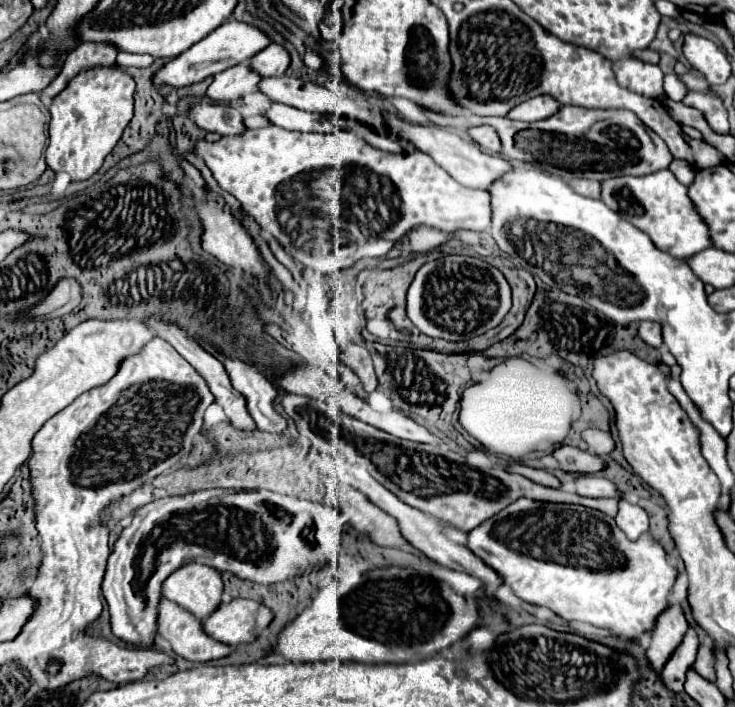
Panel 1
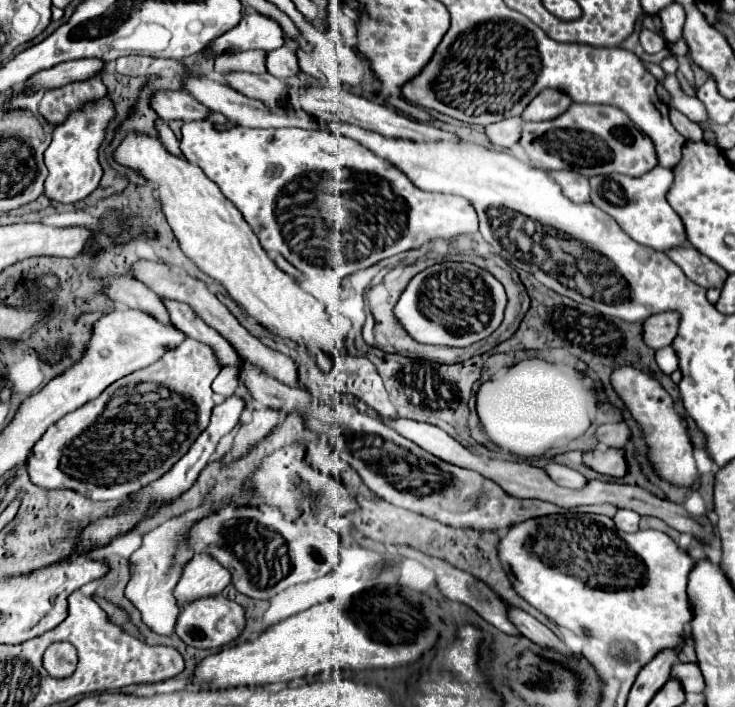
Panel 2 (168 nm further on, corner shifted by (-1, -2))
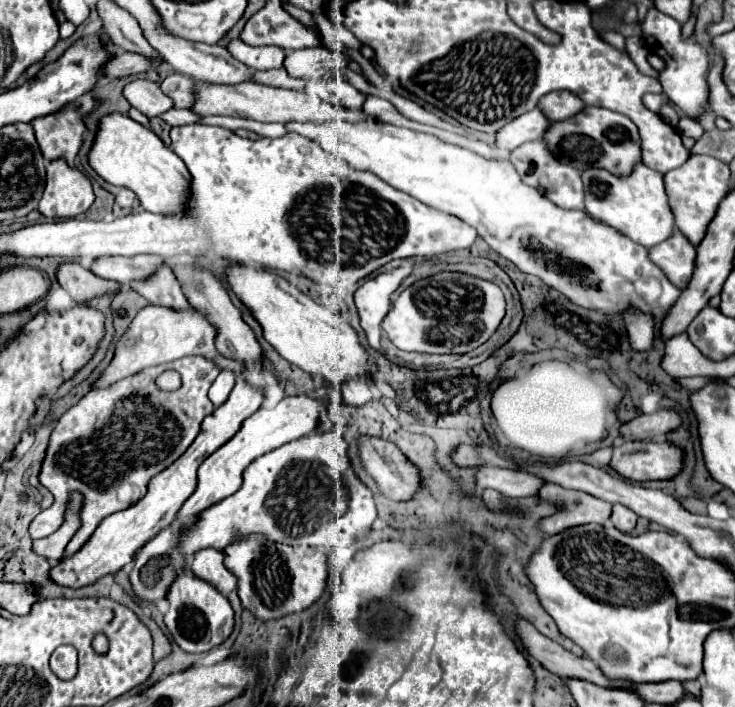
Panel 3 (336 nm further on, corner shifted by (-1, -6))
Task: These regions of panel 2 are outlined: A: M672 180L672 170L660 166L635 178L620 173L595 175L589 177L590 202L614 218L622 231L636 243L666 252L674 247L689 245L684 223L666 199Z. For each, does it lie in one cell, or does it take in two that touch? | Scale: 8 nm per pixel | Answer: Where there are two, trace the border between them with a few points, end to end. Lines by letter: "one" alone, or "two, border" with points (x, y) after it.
A: one

